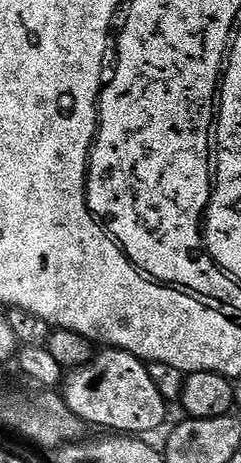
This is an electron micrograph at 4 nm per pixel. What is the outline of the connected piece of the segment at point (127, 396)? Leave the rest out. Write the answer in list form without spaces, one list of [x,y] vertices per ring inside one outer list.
[[[102,349],[84,369],[72,371],[64,383],[63,397],[82,422],[114,430],[117,436],[149,436],[145,434],[165,422],[167,403],[159,396],[148,365],[122,350]]]

